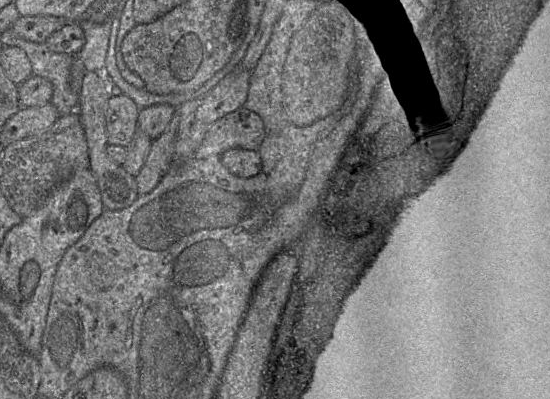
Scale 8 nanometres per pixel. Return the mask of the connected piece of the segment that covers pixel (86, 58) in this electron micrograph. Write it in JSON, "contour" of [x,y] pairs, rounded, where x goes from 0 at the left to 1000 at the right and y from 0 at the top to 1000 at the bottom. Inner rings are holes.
{"contour":[[[147,45],[138,55],[144,55],[155,88],[155,110],[142,133],[142,143],[158,180],[189,173],[204,50],[171,58],[158,50],[158,45]]]}

